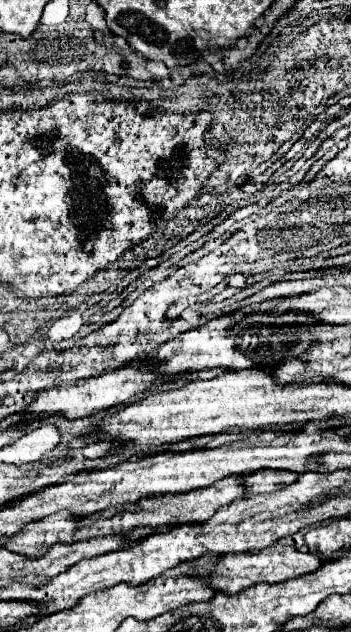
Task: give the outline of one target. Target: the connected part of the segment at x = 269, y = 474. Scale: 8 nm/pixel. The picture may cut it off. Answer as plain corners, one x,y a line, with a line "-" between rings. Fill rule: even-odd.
258,470
258,472
252,472
244,478
244,486
246,486
246,492
244,492
244,498
252,498
254,494
264,494
264,492
274,492
274,490
280,490
292,482
298,480
298,474
296,472
288,472
288,470

